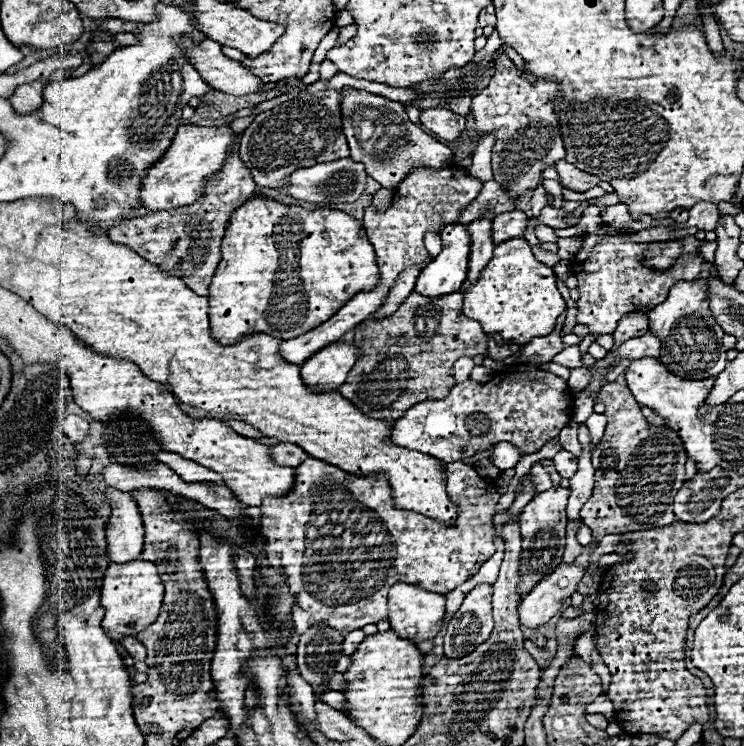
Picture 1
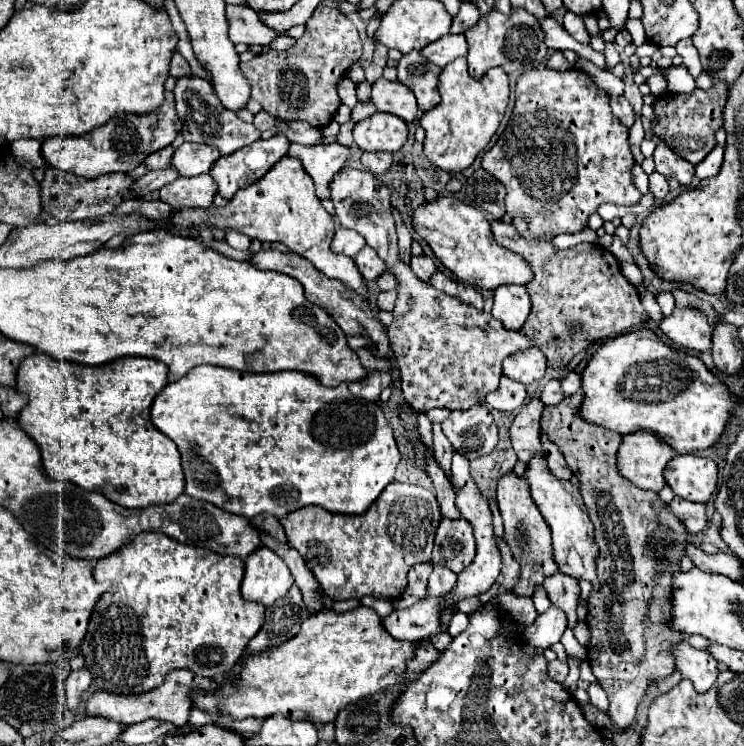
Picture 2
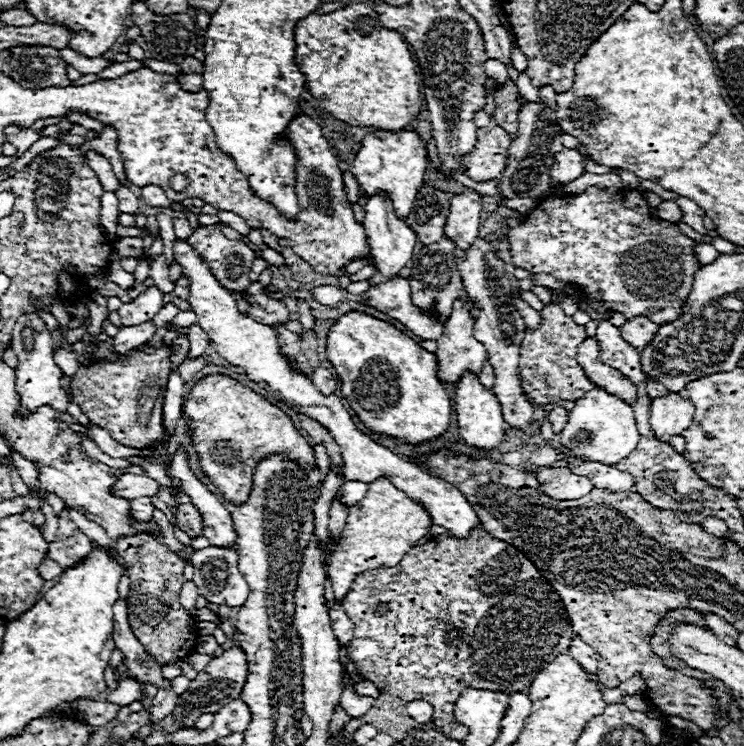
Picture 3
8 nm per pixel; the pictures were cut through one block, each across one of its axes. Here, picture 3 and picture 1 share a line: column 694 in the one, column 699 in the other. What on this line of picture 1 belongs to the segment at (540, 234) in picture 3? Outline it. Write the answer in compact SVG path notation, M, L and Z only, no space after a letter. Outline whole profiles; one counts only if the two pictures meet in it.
M600 224L600 228L592 234L580 236L582 248L576 252L576 258L570 262L572 274L578 278L578 322L588 324L590 332L600 334L612 334L620 322L620 318L628 312L638 310L650 310L666 300L668 290L680 282L680 280L696 280L700 272L714 272L716 266L710 262L704 262L698 256L698 248L704 244L696 240L694 236L678 238L684 242L680 260L668 268L668 270L652 270L642 264L642 252L648 248L648 244L632 244L626 242L626 234Z

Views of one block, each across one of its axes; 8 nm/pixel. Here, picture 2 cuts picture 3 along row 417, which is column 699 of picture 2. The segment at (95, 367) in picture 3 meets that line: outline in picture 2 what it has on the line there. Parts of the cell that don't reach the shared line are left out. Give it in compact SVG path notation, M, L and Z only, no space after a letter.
M724 80L714 82L712 88L702 90L696 88L694 92L686 94L662 94L654 104L654 112L658 116L658 124L652 124L652 130L660 140L664 140L678 156L688 160L690 164L698 164L704 160L710 150L716 146L716 130L722 128L722 112L728 98L728 84Z

